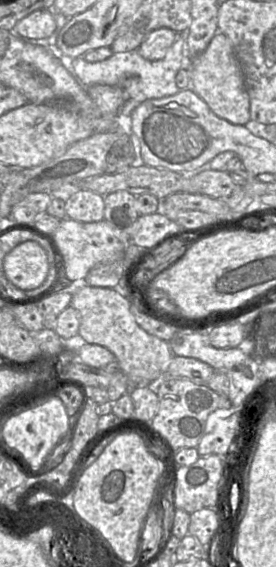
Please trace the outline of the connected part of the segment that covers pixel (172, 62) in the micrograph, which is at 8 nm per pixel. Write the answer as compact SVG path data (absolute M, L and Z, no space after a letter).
M179 34L161 60L148 61L137 50L113 53L109 58L99 62L88 62L83 57L72 61L76 79L85 87L93 85L121 86L126 90L127 100L118 115L118 126L126 123L132 111L148 99L158 99L178 93L175 77L178 71L187 64L187 45L185 34Z

